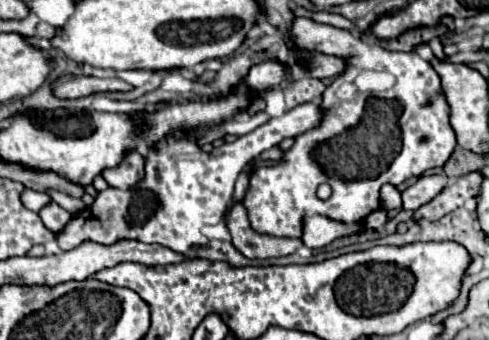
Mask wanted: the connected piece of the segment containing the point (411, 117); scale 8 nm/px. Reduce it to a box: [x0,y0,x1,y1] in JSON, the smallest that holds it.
[243,17,457,237]

